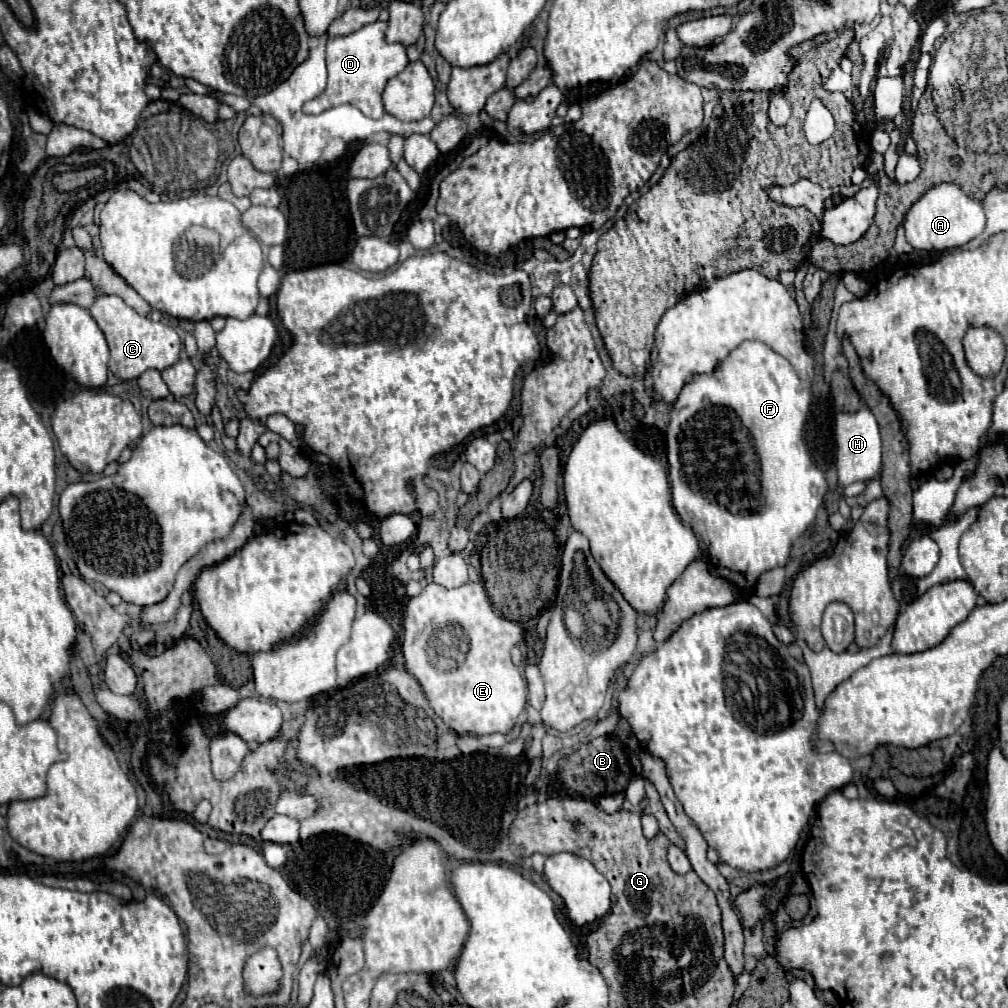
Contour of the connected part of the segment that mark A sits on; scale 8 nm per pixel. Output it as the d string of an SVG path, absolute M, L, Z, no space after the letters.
M938 184L930 188L906 214L904 232L906 240L916 250L948 250L968 244L972 238L982 234L986 224L982 204L968 198L958 186L954 184Z

